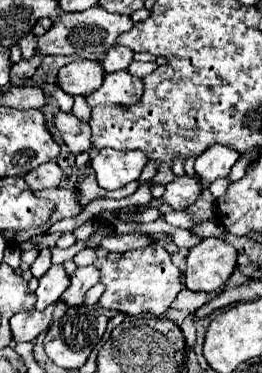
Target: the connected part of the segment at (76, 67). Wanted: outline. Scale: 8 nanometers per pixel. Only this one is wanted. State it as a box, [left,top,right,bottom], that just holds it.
[59,60,103,96]

